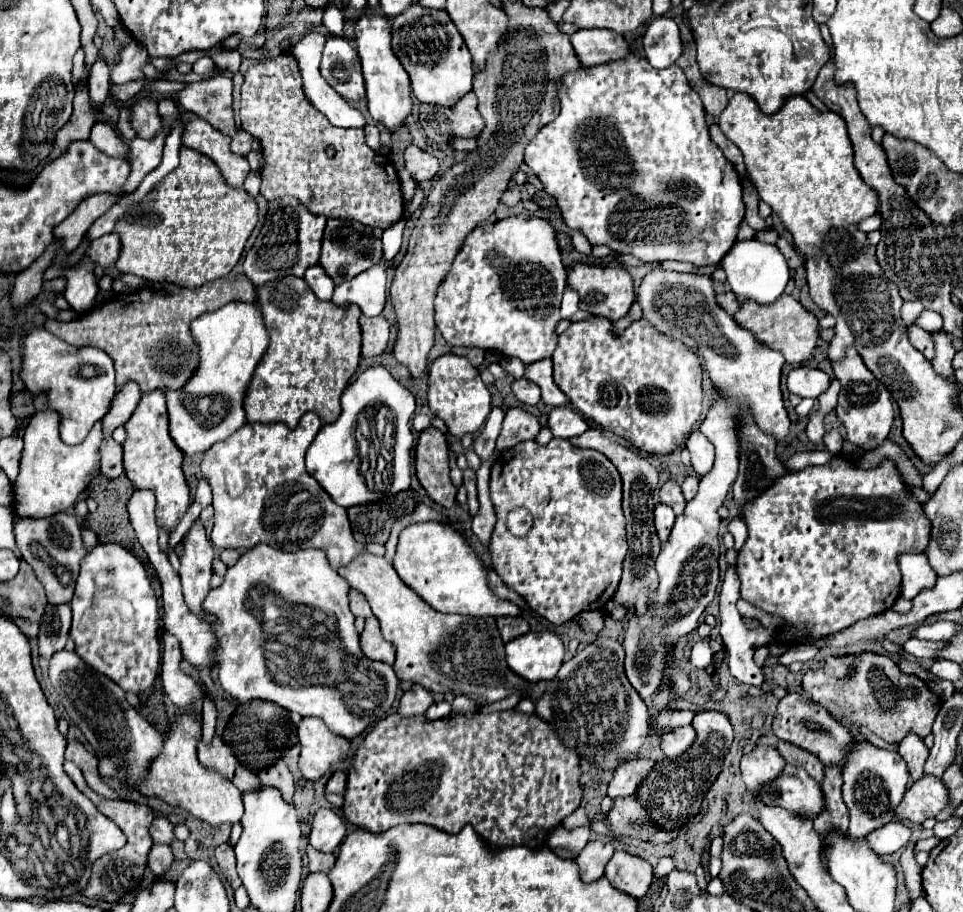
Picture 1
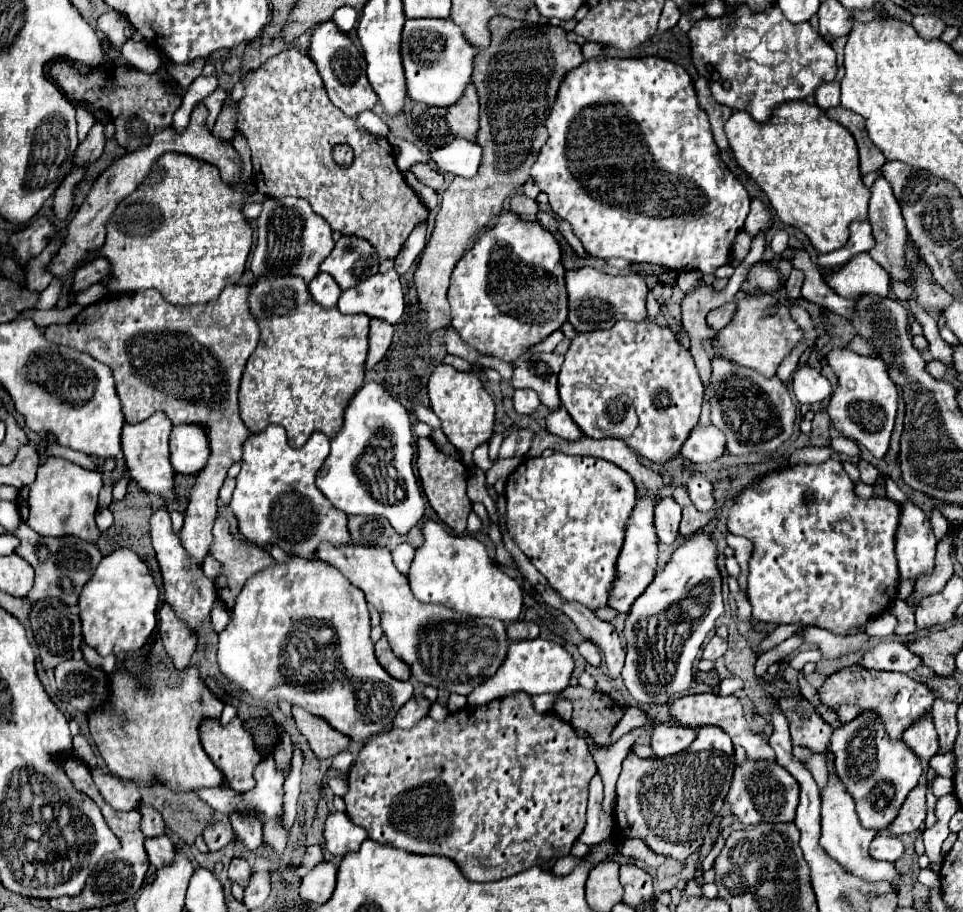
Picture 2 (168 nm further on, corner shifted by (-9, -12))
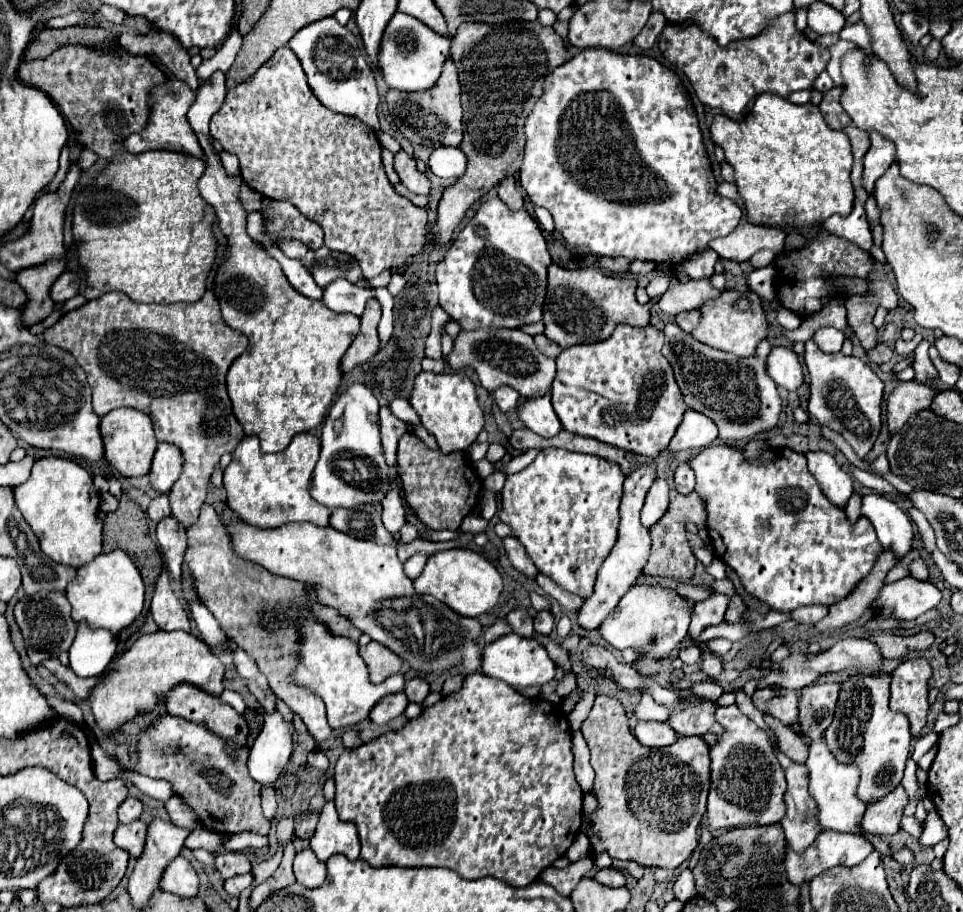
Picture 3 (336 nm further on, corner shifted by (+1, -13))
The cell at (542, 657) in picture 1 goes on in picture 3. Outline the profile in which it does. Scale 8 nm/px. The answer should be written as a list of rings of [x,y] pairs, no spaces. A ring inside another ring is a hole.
[[[508,633],[502,635],[500,639],[488,643],[482,649],[482,669],[484,675],[506,681],[508,685],[544,685],[548,681],[554,679],[556,673],[556,663],[550,659],[550,655],[546,653],[546,649],[528,637],[520,637],[516,633]]]

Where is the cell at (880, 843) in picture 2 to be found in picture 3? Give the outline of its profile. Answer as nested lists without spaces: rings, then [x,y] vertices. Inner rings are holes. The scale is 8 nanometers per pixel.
[[[822,831],[814,843],[810,847],[806,847],[802,853],[798,851],[792,851],[788,845],[786,845],[786,853],[784,853],[784,867],[786,867],[786,879],[800,887],[802,883],[806,881],[812,881],[816,875],[824,873],[826,869],[832,869],[836,865],[842,865],[842,867],[854,867],[858,863],[862,863],[866,859],[866,855],[870,855],[874,851],[872,843],[868,843],[864,837],[860,835],[844,835],[844,833],[838,833],[838,831]]]

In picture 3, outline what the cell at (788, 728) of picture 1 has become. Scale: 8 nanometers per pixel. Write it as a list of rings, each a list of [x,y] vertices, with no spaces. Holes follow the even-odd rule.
[[[766,685],[752,695],[752,701],[764,713],[770,713],[786,725],[794,725],[798,721],[798,697],[798,691],[782,689],[778,685]]]

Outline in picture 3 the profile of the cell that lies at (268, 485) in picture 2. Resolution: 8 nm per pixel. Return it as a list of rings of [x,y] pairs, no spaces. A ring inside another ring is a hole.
[[[298,433],[290,445],[280,451],[266,455],[260,451],[258,437],[246,437],[234,449],[230,465],[224,469],[224,489],[228,507],[238,513],[242,521],[254,527],[280,527],[286,521],[310,521],[320,527],[328,525],[330,509],[316,503],[310,493],[310,477],[320,453],[320,439],[312,433]]]

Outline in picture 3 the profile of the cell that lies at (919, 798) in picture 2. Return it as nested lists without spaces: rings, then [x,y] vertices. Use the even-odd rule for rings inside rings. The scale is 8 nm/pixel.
[[[896,787],[892,793],[884,795],[884,799],[876,799],[876,803],[870,803],[860,823],[874,835],[894,835],[900,829],[900,819],[906,803],[908,795],[904,787]]]

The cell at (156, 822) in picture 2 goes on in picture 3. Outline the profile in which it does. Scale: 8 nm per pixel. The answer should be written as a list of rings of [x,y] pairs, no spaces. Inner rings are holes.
[[[128,797],[128,799],[124,799],[124,803],[120,805],[118,819],[120,819],[120,823],[130,823],[130,821],[138,819],[140,813],[142,813],[142,803],[140,803],[136,797]]]

